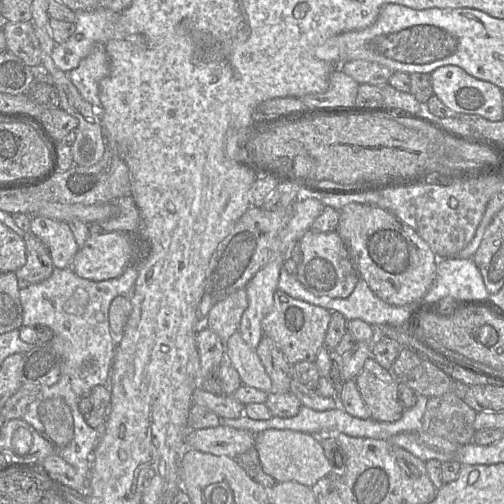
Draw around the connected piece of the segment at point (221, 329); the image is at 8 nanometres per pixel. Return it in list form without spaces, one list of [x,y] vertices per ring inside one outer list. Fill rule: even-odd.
[[[239,289],[213,304],[204,325],[215,332],[222,343],[226,345],[228,339],[238,331],[242,314],[247,306],[246,289]]]

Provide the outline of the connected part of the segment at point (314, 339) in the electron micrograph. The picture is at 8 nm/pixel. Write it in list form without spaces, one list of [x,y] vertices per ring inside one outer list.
[[[277,289],[271,311],[262,319],[263,336],[272,339],[290,365],[301,361],[315,362],[331,319],[331,312],[323,307],[293,298]]]

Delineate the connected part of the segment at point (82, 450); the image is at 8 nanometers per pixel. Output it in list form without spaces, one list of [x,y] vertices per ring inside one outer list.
[[[135,263],[127,267],[119,277],[99,282],[77,276],[71,267],[54,267],[48,279],[37,284],[22,285],[19,291],[23,326],[49,327],[53,331],[50,346],[60,358],[59,380],[50,387],[41,388],[21,420],[51,444],[55,455],[86,477],[86,492],[91,457],[100,439],[100,431],[86,424],[78,403],[82,394],[89,393],[94,386],[105,386],[118,340],[110,332],[109,307],[115,297],[130,296],[137,276]]]

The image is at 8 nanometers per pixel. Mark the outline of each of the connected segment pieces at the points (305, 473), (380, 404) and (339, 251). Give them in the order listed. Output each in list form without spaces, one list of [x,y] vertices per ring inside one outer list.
[[[268,429],[256,434],[255,448],[264,472],[277,482],[295,481],[313,487],[321,478],[329,477],[335,461],[325,456],[321,440],[304,432]]]
[[[369,357],[355,381],[371,419],[392,423],[402,417],[405,409],[398,398],[399,380],[391,370]]]
[[[310,228],[300,238],[299,244],[302,260],[297,265],[296,278],[301,284],[319,297],[349,297],[360,277],[338,232],[315,232]]]

